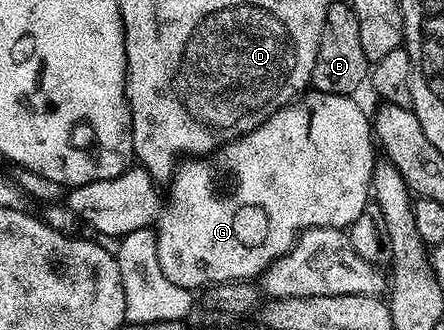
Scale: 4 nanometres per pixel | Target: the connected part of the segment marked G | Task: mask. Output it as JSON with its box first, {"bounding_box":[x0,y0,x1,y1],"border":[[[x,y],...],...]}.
{"bounding_box":[65,90,377,291],"border":[[[314,90],[300,95],[292,100],[290,104],[286,104],[281,110],[277,110],[277,114],[273,114],[261,127],[255,128],[247,133],[246,136],[238,137],[202,158],[184,159],[176,167],[175,175],[169,181],[171,198],[163,206],[161,206],[160,196],[155,192],[155,188],[157,188],[156,181],[141,166],[133,166],[115,179],[76,185],[66,193],[65,203],[82,223],[88,223],[93,229],[105,236],[122,238],[125,234],[132,233],[133,230],[154,226],[158,238],[157,258],[161,265],[161,270],[164,271],[165,278],[168,278],[169,282],[172,282],[175,286],[181,286],[182,289],[191,291],[203,290],[210,285],[224,284],[230,280],[254,281],[263,275],[263,271],[272,262],[279,256],[286,254],[294,246],[296,236],[300,232],[304,232],[306,228],[346,229],[365,210],[365,206],[369,203],[369,197],[372,195],[371,175],[377,163],[377,145],[373,139],[372,121],[369,119],[368,113],[367,116],[363,113],[363,108],[357,101],[358,99],[349,96],[325,94]]]}

